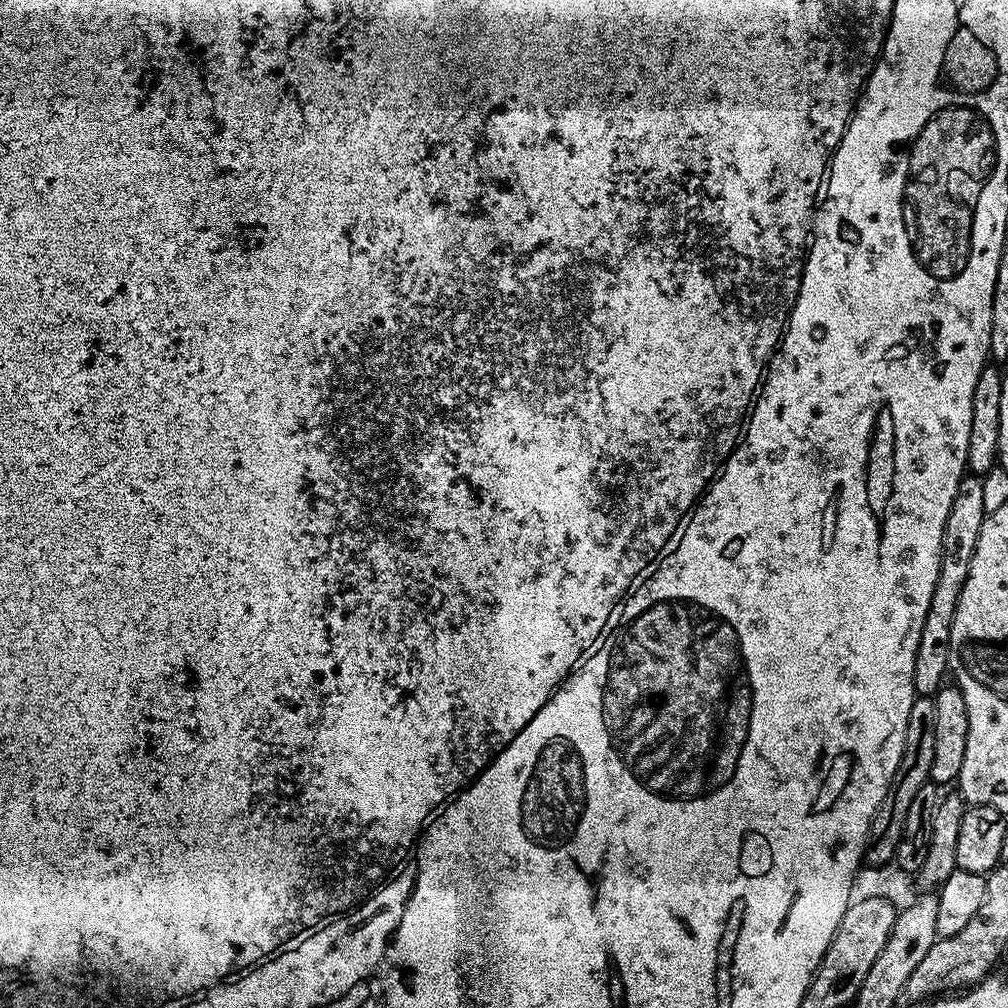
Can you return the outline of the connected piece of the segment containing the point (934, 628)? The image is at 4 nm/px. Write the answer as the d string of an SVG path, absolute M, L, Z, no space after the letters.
M965 474L962 482L958 482L958 494L954 494L954 506L950 506L950 518L946 518L938 582L934 582L934 595L930 597L930 610L926 610L926 622L922 622L922 638L918 638L918 654L914 662L914 686L917 696L935 696L949 675L950 626L954 622L954 610L958 610L958 594L962 594L962 586L966 586L966 574L970 574L974 546L978 546L978 534L982 530L986 515L982 492L981 477Z

